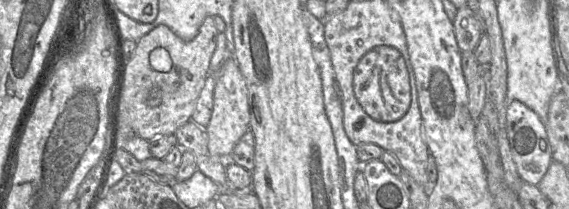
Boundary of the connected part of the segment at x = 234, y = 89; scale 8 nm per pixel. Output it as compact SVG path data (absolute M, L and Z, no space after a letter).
M233 56L225 60L219 71L213 74L216 80L213 110L210 122L205 129L208 135L208 150L212 155L229 158L236 143L250 129L248 89L245 78Z

